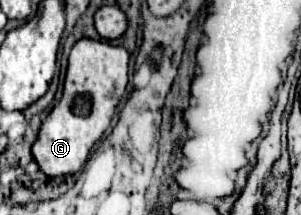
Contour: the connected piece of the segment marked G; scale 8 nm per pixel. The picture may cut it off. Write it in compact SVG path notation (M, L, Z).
M79 39L73 45L69 53L63 95L55 103L51 113L43 119L37 139L31 147L31 155L45 175L57 177L67 173L77 173L83 169L91 147L109 127L113 111L125 91L127 71L129 71L127 65L129 65L129 53L119 45L93 39Z

